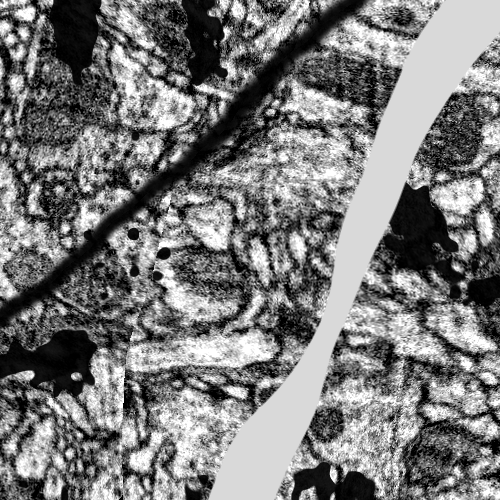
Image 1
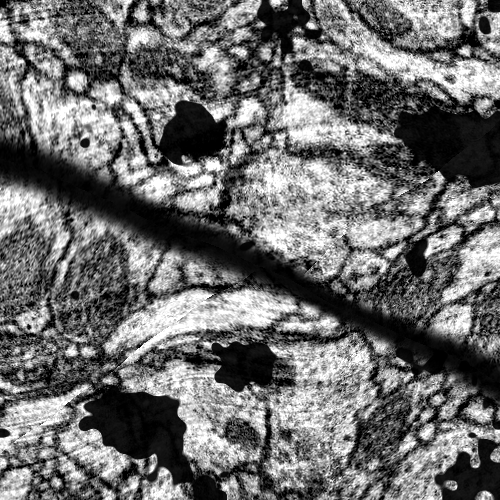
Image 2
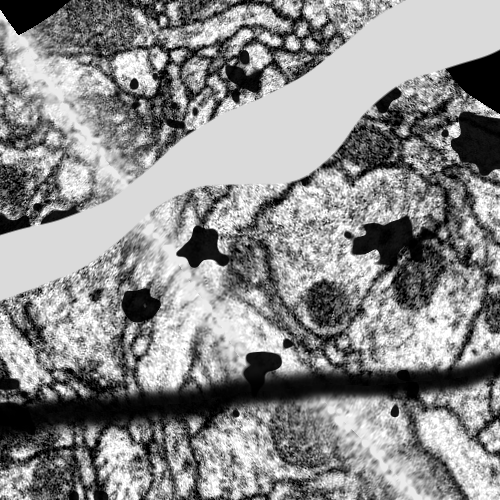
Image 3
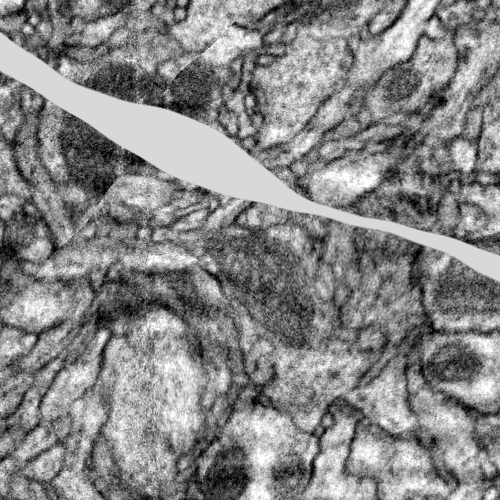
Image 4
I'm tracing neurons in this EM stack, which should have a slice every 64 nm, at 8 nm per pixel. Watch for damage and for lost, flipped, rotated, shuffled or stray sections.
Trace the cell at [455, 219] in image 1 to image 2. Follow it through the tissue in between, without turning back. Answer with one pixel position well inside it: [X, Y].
[391, 252]

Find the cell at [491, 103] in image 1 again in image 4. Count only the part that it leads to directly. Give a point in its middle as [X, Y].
[97, 33]

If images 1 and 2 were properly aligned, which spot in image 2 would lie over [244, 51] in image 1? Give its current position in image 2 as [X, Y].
[162, 49]

